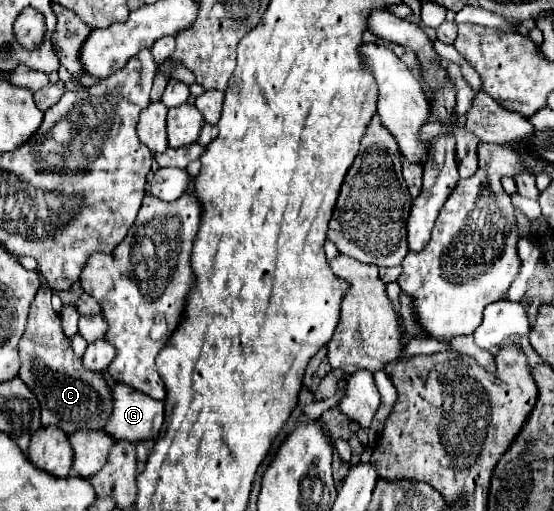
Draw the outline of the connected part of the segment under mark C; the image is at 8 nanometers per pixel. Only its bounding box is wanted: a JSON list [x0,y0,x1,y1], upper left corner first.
[19,284,111,434]

